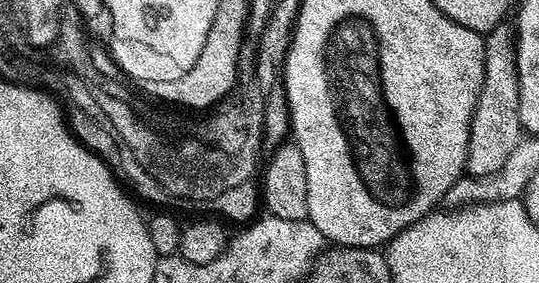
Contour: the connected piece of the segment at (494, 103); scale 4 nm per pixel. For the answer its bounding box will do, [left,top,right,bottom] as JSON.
[465,25,523,175]

